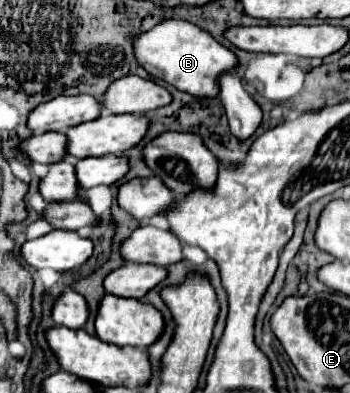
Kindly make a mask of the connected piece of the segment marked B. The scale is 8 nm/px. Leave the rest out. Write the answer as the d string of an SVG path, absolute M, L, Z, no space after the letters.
M164 20L152 30L136 36L134 54L150 76L198 98L220 98L220 76L236 70L240 64L236 54L216 42L212 34L184 20Z

